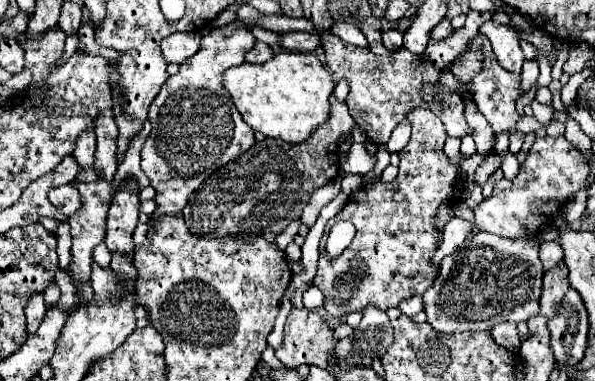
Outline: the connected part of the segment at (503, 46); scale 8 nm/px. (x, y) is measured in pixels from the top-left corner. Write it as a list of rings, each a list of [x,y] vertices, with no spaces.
[[[485,21],[479,27],[479,31],[491,41],[499,65],[511,73],[521,73],[521,65],[525,57],[519,47],[517,33],[509,25],[501,25],[497,21]]]

